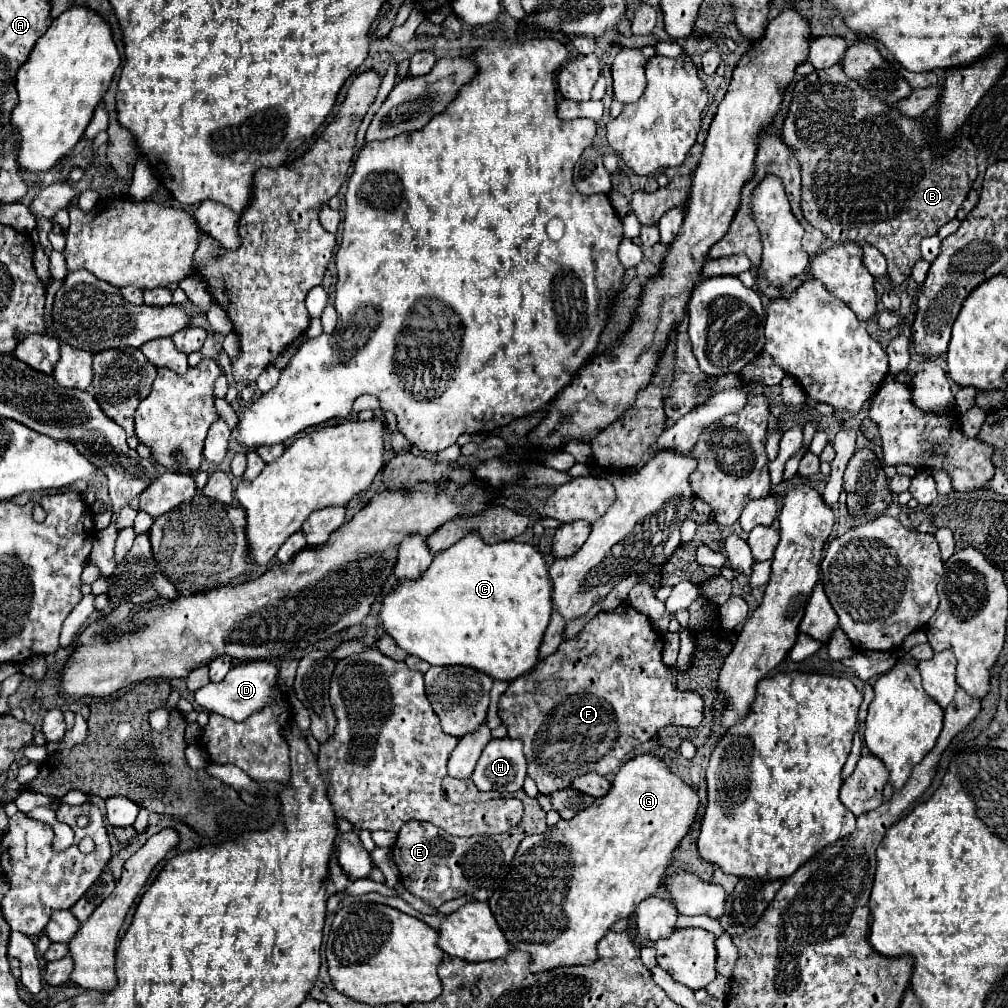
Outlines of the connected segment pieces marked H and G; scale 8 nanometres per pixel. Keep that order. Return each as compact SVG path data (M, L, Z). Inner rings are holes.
M492 739L472 773L472 781L480 791L514 793L522 789L526 779L526 759L522 753L522 741L518 739Z
M638 755L634 759L630 759L628 763L624 763L618 773L616 773L616 779L610 787L610 791L596 799L596 803L592 807L586 807L584 811L580 811L578 815L574 815L572 819L568 821L558 821L554 827L550 827L548 831L544 831L542 835L532 835L532 837L526 837L516 855L514 855L514 861L510 865L510 871L508 871L508 877L502 885L502 891L494 891L492 897L488 899L488 905L498 921L498 927L502 929L502 933L506 935L508 943L520 951L528 951L532 955L532 965L530 965L530 971L532 973L544 973L544 971L552 971L556 967L572 967L572 965L592 965L596 961L596 943L608 933L610 925L616 923L618 919L628 919L636 907L640 905L640 901L644 901L646 897L652 897L656 893L656 889L660 887L660 879L664 875L664 871L668 869L670 865L670 859L672 859L672 851L674 847L682 841L682 837L688 833L690 825L694 823L694 817L696 817L696 811L698 811L698 795L694 793L694 789L690 785L686 785L680 777L676 777L662 759L658 759L656 755Z

